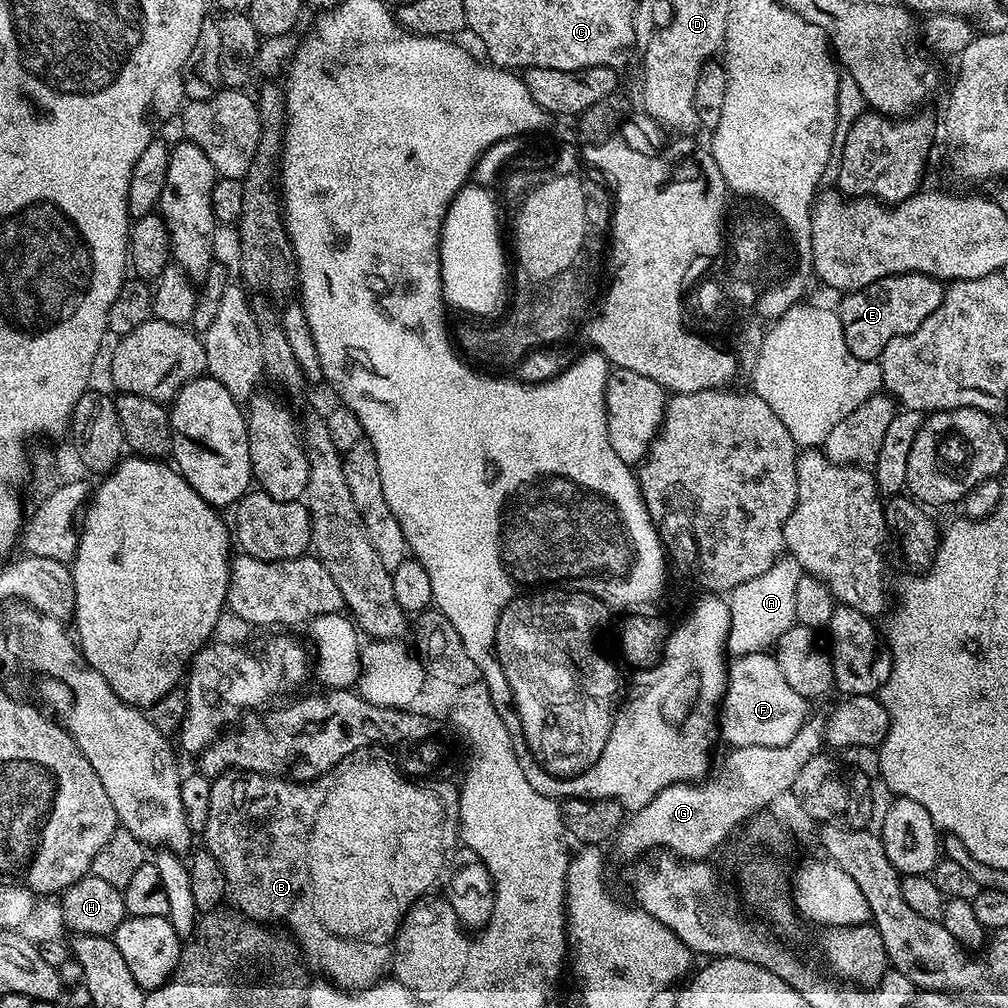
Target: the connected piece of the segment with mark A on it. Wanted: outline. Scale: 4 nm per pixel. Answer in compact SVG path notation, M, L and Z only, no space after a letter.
M781 555L779 560L758 578L750 578L750 582L742 582L742 586L731 589L727 597L730 626L728 627L727 651L733 657L768 652L796 624L794 614L794 593L798 586L798 578L802 574L799 562L793 556Z

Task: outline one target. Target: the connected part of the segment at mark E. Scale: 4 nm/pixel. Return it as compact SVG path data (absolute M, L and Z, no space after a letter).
M908 272L904 276L887 276L857 292L849 292L838 305L842 330L850 354L859 359L879 361L886 342L918 330L922 322L940 303L941 281L935 276Z

